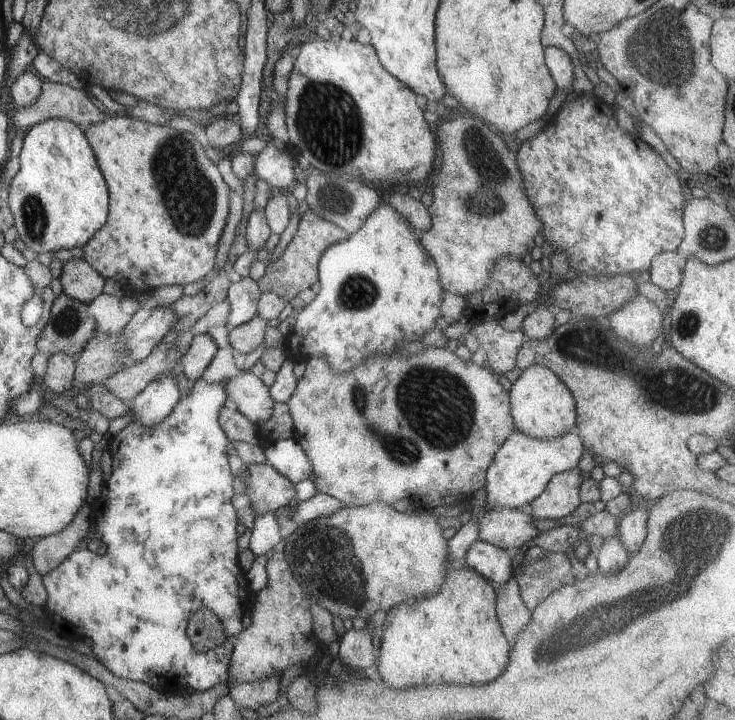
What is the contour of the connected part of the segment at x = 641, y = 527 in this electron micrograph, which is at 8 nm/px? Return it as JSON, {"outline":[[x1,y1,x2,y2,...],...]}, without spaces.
{"outline":[[635,506,618,522,618,535,630,555,637,553,646,538,650,508]]}

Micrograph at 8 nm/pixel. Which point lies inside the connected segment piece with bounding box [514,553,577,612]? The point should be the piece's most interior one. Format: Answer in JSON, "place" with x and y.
{"place":[536,580]}

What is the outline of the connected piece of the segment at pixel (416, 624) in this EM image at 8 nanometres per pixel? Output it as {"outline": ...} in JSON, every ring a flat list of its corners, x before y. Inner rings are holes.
{"outline":[[466,567,448,570,441,589,433,597,415,599,412,605,403,603,386,612,387,618,379,633,382,645,377,658,378,668,373,668,372,678,382,678,390,688,410,688,418,686,418,682,485,685,505,671,511,650,498,620,497,593,480,573]]}

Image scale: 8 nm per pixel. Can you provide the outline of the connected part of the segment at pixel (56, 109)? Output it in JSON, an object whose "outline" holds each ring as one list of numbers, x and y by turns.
{"outline":[[43,81,41,89,42,92,39,94,35,104,31,104,29,107,16,107,16,110,10,114,17,132,25,130,28,127,30,128,32,125,50,119,51,117,69,120,84,130,87,126,99,123,111,116,108,112,100,111,100,108,88,98,84,89,75,89,60,83,53,83,52,81]]}

